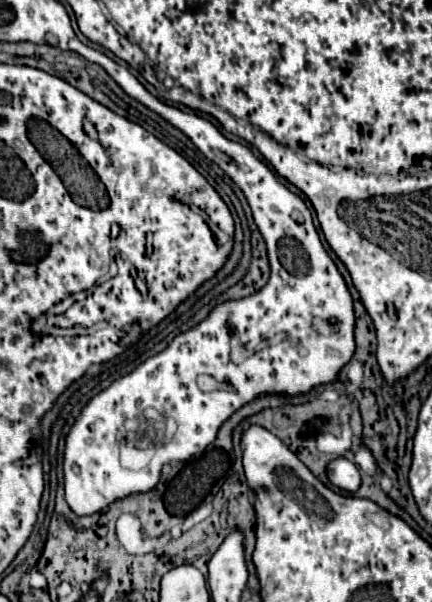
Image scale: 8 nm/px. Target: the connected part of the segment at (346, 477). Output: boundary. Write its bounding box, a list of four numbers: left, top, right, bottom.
[331,457,361,493]

